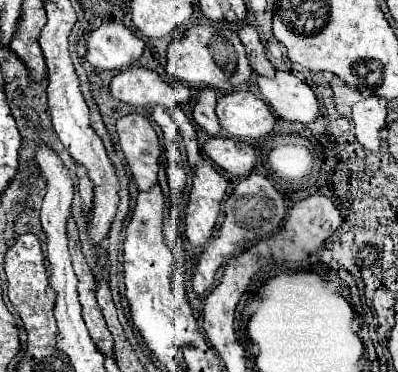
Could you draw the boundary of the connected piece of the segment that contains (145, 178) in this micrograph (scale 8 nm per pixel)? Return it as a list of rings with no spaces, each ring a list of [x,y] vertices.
[[[128,114],[118,122],[120,148],[138,184],[138,190],[150,190],[158,182],[160,140],[150,120],[140,114]]]

